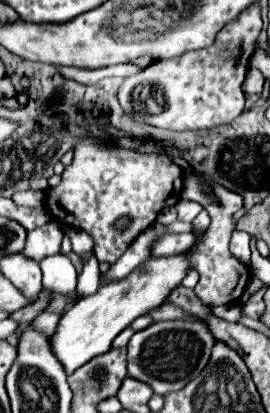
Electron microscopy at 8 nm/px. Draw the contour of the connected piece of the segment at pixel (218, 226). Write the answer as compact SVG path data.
M188 174L186 180L184 180L184 188L182 188L182 198L186 200L196 200L204 206L205 210L208 210L212 222L208 226L206 232L202 232L200 236L200 244L194 246L194 250L190 250L186 256L188 256L188 262L190 266L200 274L200 280L194 288L196 296L206 304L206 306L226 306L232 304L234 300L238 300L242 296L242 292L246 290L248 286L248 280L250 280L250 268L246 264L242 264L234 254L230 254L229 250L229 235L236 228L236 223L233 220L233 214L242 208L244 201L240 194L232 194L230 190L222 190L222 186L216 186L214 184L214 192L222 204L216 206L216 204L210 204L202 192L200 192L200 182L204 178L200 174Z

